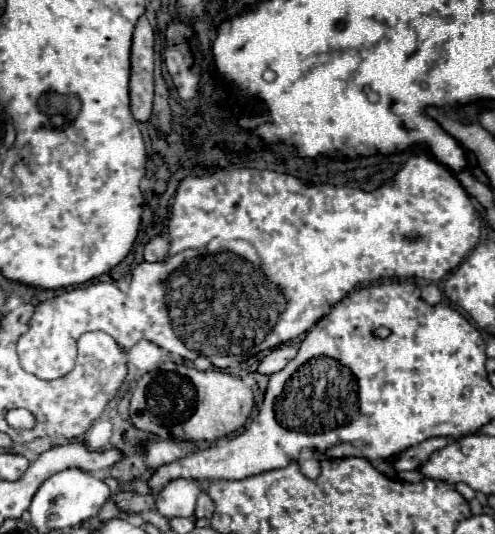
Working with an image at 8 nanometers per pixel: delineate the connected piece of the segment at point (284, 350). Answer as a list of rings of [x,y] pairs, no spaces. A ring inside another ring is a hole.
[[[282,344],[278,348],[274,348],[270,354],[266,354],[258,366],[258,372],[262,374],[274,374],[278,370],[282,370],[294,356],[298,354],[298,348],[294,344]]]

